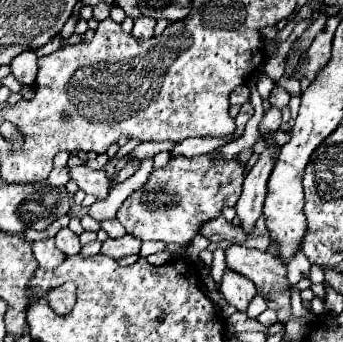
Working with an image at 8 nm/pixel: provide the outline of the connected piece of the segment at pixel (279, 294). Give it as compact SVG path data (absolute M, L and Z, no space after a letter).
M231 245L225 249L227 269L251 279L259 295L267 301L267 307L277 311L279 321L291 319L291 285L287 281L287 265L281 263L269 251L247 249Z

